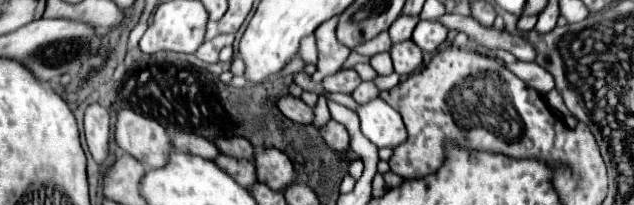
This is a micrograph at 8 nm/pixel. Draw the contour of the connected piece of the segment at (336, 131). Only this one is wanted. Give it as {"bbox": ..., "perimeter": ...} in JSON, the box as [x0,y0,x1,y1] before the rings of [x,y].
{"bbox":[320,121,348,151],"perimeter":[[[328,121],[322,129],[320,129],[320,133],[322,133],[322,137],[326,139],[326,143],[332,147],[332,149],[336,149],[336,151],[346,151],[348,149],[348,133],[346,133],[346,129],[340,125],[340,123],[336,123],[336,121]]]}

